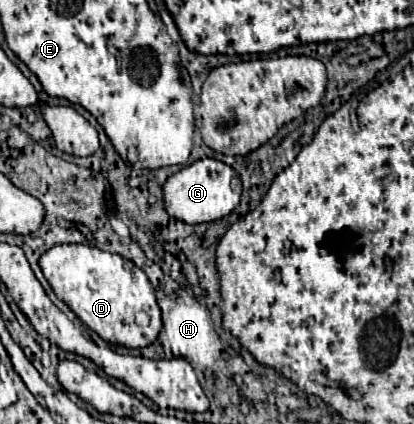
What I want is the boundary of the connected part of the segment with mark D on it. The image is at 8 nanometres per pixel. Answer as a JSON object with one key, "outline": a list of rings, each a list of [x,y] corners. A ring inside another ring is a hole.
{"outline":[[[56,245],[40,257],[40,267],[56,297],[62,299],[78,319],[88,329],[96,331],[106,343],[142,349],[156,341],[162,329],[160,309],[146,273],[134,263],[90,245]],[[140,311],[150,315],[150,325],[136,325],[134,317]]]}

